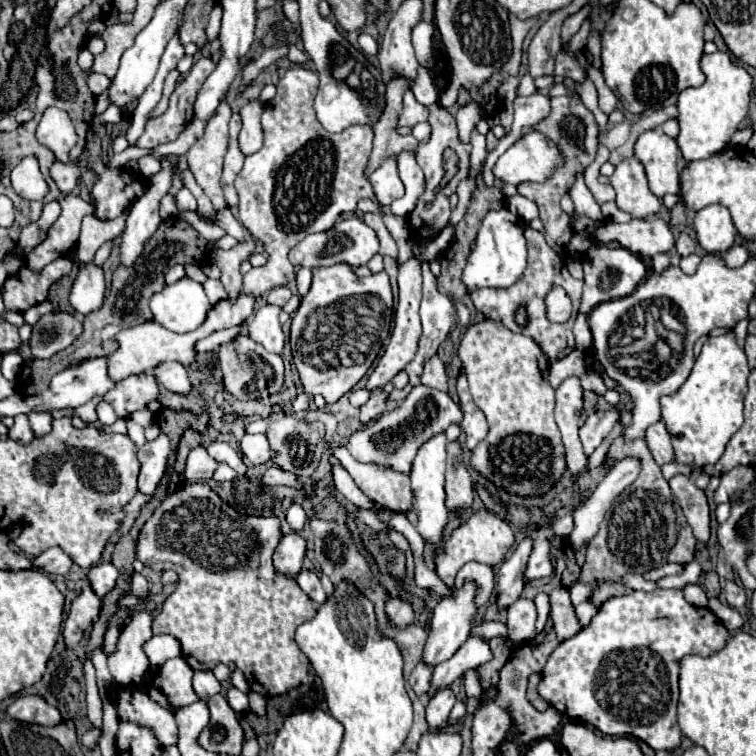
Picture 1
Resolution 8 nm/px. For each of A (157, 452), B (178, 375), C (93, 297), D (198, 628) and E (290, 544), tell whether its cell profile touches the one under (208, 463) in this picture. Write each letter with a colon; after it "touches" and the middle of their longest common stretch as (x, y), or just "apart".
A: apart
B: apart
C: apart
D: touches (196, 481)
E: apart

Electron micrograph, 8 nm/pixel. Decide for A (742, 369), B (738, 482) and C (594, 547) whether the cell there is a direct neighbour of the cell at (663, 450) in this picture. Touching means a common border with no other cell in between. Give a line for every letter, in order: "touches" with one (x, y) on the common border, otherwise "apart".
A: touches (669, 437)
B: apart
C: touches (651, 454)

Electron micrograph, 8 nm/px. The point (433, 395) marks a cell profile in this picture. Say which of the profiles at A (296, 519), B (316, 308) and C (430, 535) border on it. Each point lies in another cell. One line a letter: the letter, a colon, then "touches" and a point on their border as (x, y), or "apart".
A: apart
B: apart
C: touches (421, 447)

